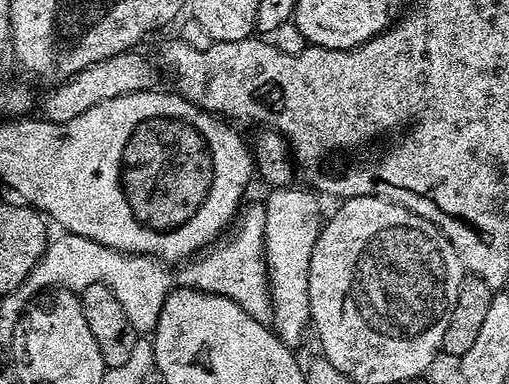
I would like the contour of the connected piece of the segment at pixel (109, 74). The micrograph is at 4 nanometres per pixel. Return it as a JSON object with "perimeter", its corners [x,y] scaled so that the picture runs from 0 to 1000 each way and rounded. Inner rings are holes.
{"perimeter":[[[275,130],[234,135],[230,146],[185,161],[169,172],[169,182],[147,188],[136,208],[112,216],[104,227],[110,232],[86,260],[84,310],[108,323],[128,323],[138,318],[138,307],[153,307],[153,297],[169,297],[169,286],[177,286],[177,276],[193,276],[193,266],[208,266],[240,245],[305,232],[312,221],[306,216],[314,208],[316,188],[316,180],[308,177],[275,138]]]}

